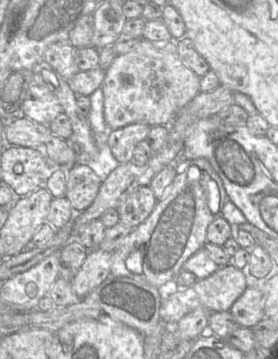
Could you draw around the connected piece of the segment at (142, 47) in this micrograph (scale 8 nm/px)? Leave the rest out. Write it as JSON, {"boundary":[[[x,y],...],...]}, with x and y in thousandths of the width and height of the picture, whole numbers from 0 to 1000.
{"boundary":[[[504,106],[457,148],[421,153],[367,231],[374,331],[396,362],[511,343],[608,351],[637,318],[719,256],[719,214],[651,164],[637,111],[554,120]]]}

